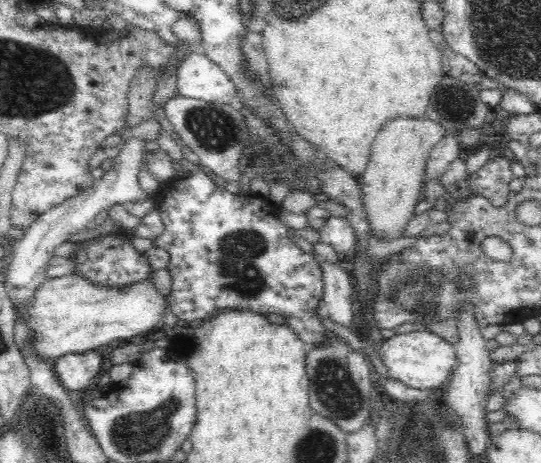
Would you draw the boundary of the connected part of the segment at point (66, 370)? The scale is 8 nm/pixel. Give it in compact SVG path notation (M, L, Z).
M97 348L85 353L67 354L53 362L56 376L67 390L84 390L107 368L105 357Z

